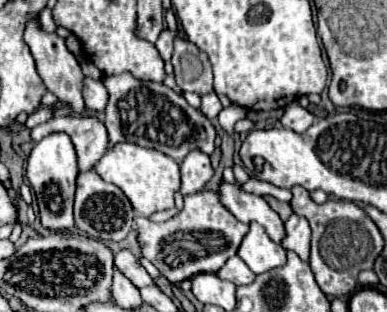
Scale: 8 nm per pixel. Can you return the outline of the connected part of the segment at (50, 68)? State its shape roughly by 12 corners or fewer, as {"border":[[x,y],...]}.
{"border":[[26,23],[24,41],[48,91],[86,109],[84,75],[66,41]]}

